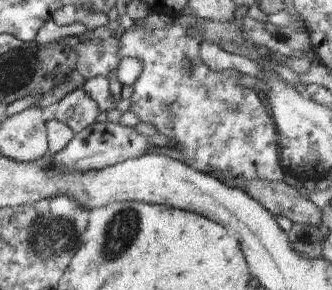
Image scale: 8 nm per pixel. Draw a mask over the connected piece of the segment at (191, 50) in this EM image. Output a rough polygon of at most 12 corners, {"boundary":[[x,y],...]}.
{"boundary":[[139,21],[131,111],[183,162],[283,181],[275,120],[177,22]]}

